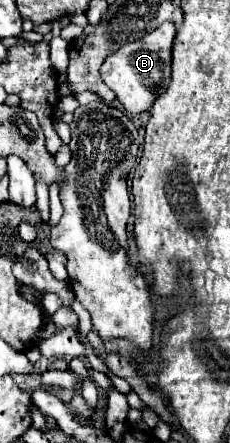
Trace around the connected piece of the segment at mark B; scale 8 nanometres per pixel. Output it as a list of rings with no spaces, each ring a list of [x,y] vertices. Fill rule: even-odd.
[[[166,21],[164,25],[160,25],[160,29],[150,31],[140,41],[122,45],[116,53],[108,55],[106,61],[102,63],[100,73],[102,73],[104,83],[116,93],[118,101],[124,105],[124,109],[130,115],[148,111],[152,107],[154,99],[168,87],[174,37],[176,37],[176,27],[170,21]]]

